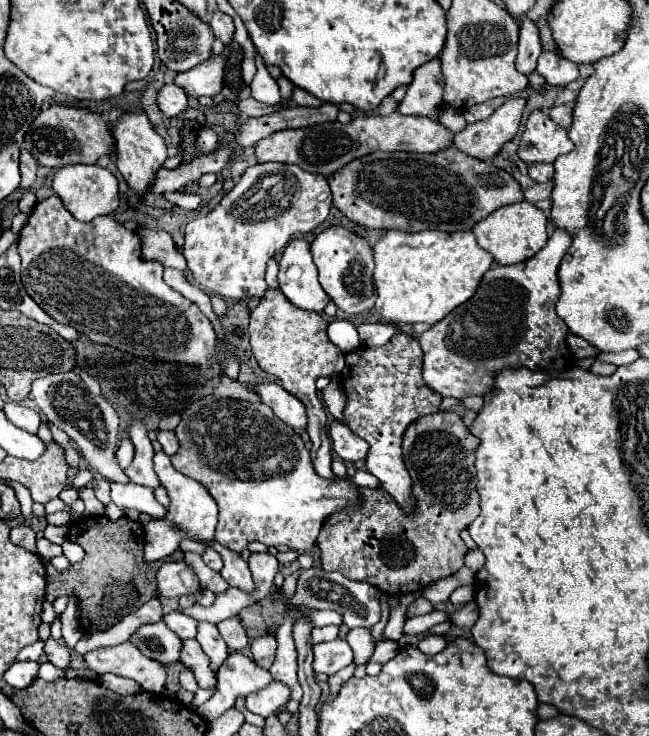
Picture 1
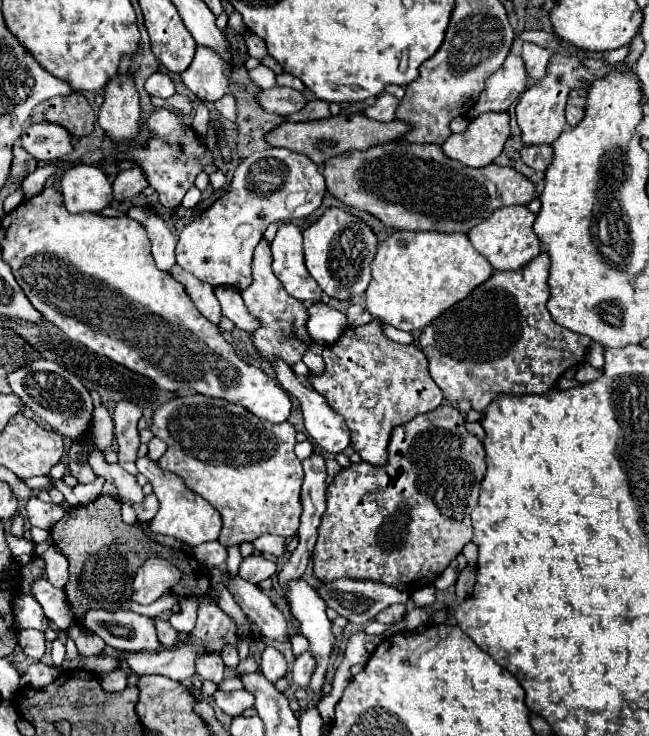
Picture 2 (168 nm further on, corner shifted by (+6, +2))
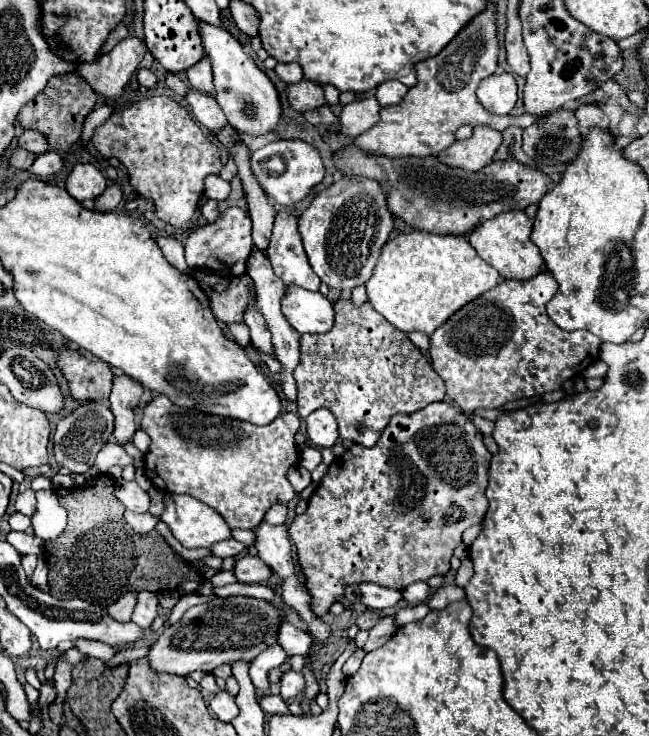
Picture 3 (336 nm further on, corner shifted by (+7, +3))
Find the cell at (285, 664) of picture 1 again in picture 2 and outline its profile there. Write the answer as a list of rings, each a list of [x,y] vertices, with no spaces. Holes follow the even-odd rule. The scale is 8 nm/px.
[[[271,645],[265,647],[265,651],[261,653],[261,661],[259,661],[259,667],[261,667],[261,673],[271,681],[279,681],[283,677],[287,677],[289,673],[289,665],[285,661],[285,657]]]

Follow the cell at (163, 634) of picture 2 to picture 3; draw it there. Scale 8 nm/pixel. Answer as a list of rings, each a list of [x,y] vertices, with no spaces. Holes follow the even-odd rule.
[[[142,590],[142,592],[138,592],[138,600],[136,600],[136,606],[134,606],[130,620],[140,628],[148,628],[152,624],[152,620],[158,616],[156,608],[158,608],[156,594]]]

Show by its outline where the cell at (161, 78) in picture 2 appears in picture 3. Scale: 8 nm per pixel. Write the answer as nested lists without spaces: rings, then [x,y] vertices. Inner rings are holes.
[[[140,68],[138,72],[136,72],[136,78],[138,78],[138,82],[140,82],[140,86],[144,86],[144,88],[156,88],[156,76],[148,70],[148,68]]]

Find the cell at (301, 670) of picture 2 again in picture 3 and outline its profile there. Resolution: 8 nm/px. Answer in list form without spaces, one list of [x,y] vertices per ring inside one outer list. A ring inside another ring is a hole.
[[[294,670],[284,672],[284,676],[280,680],[280,694],[278,696],[282,700],[286,700],[286,698],[292,698],[292,696],[300,694],[302,690],[304,690],[304,678],[302,678],[302,674],[298,674]]]

